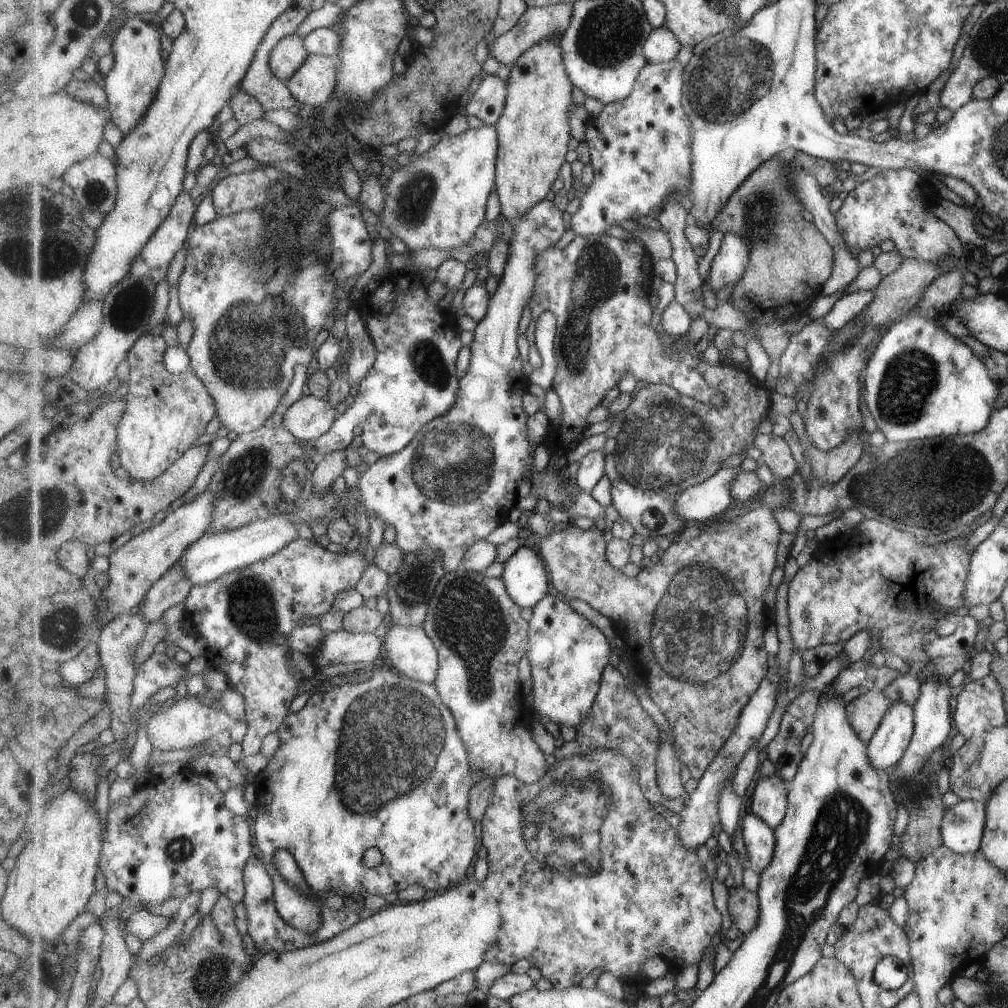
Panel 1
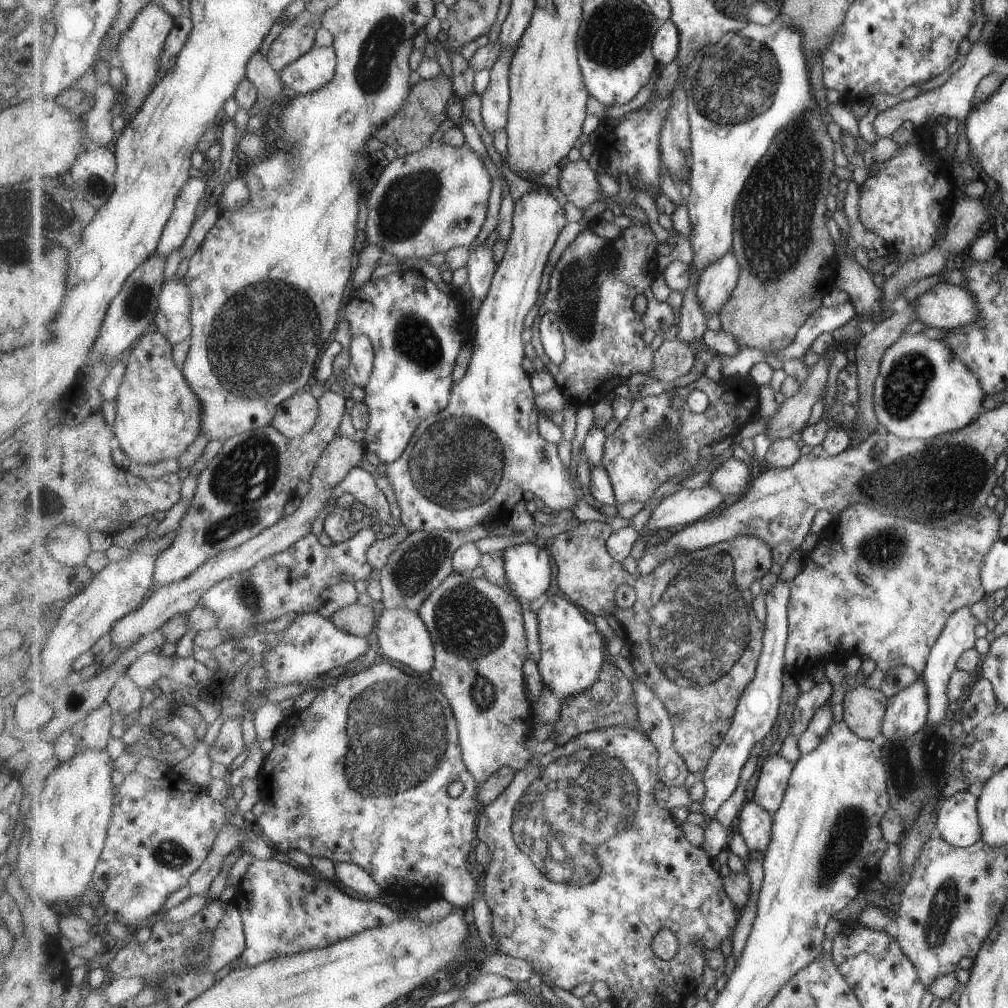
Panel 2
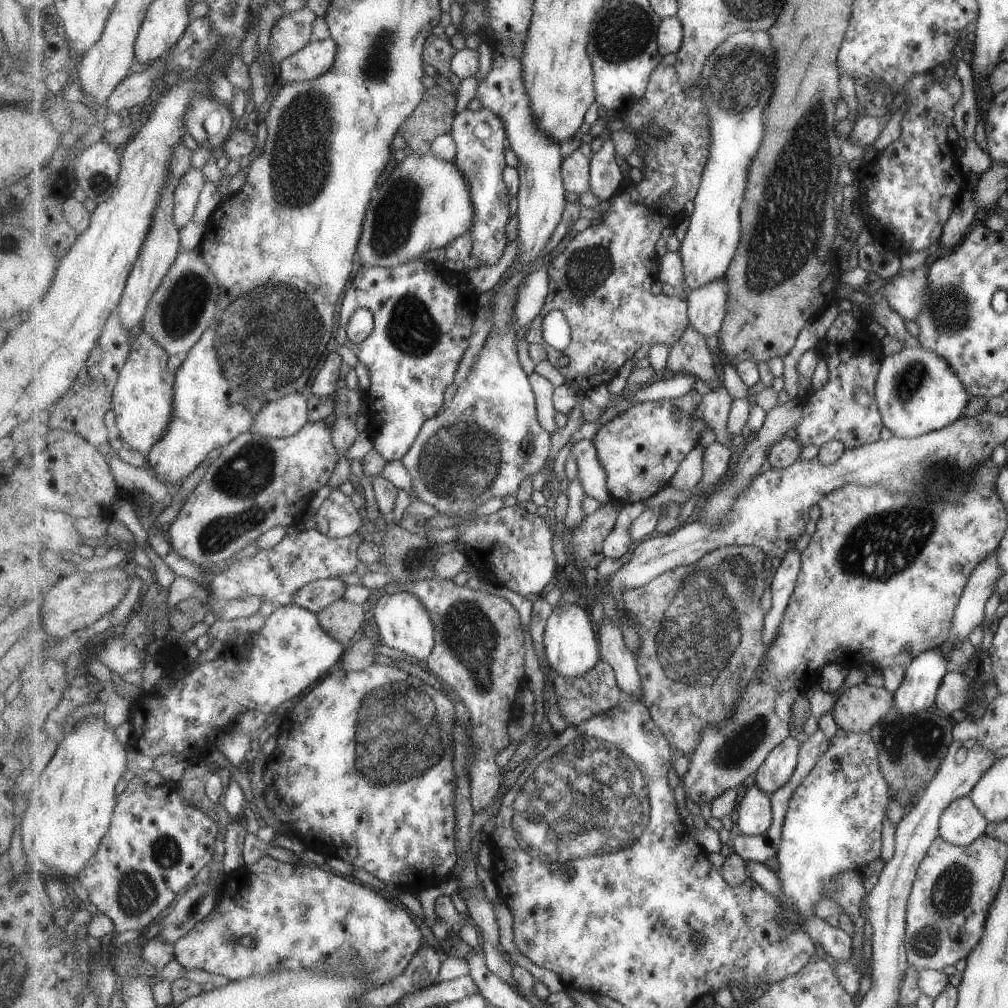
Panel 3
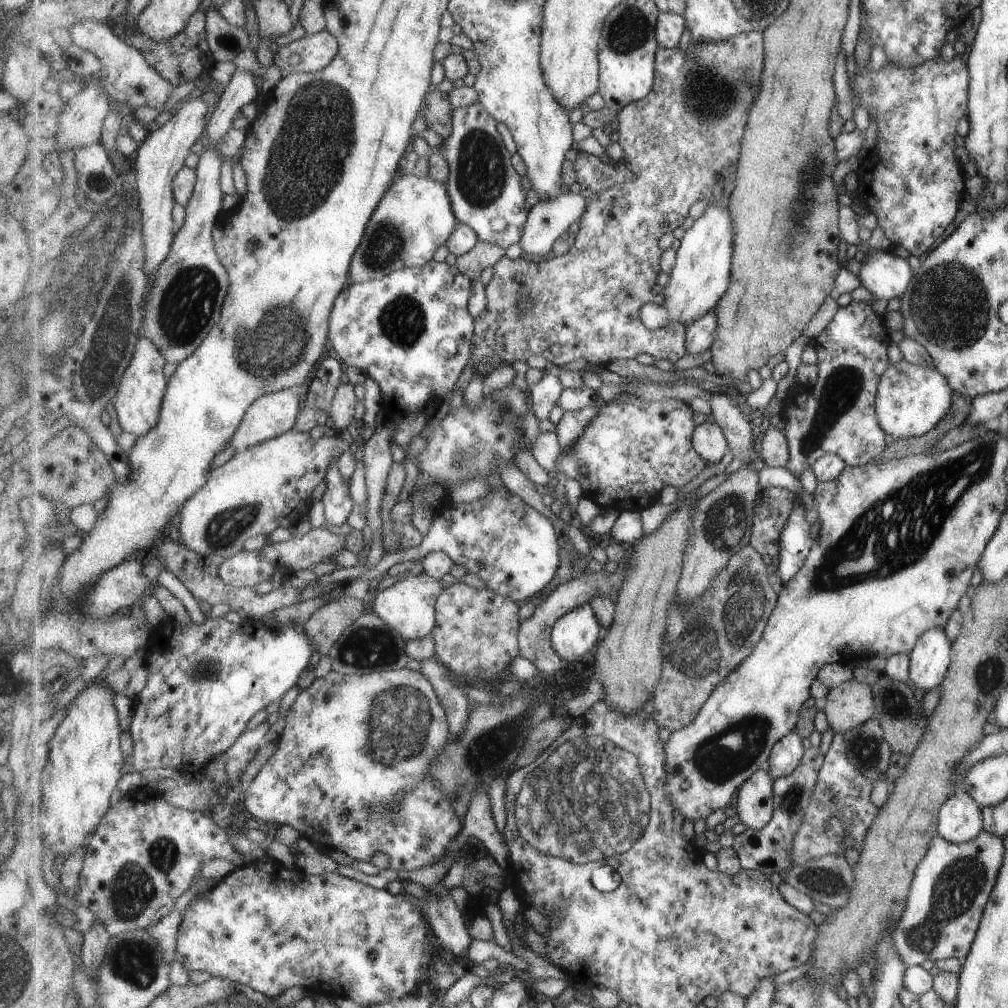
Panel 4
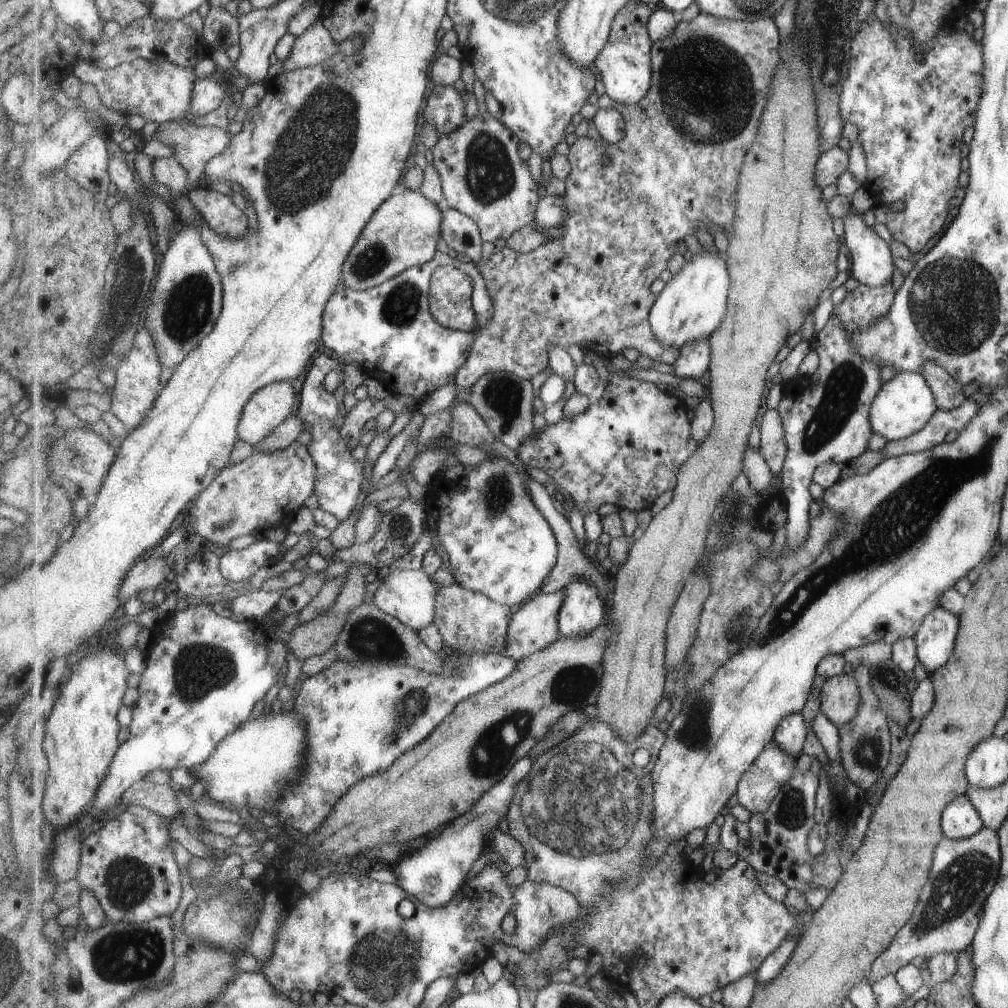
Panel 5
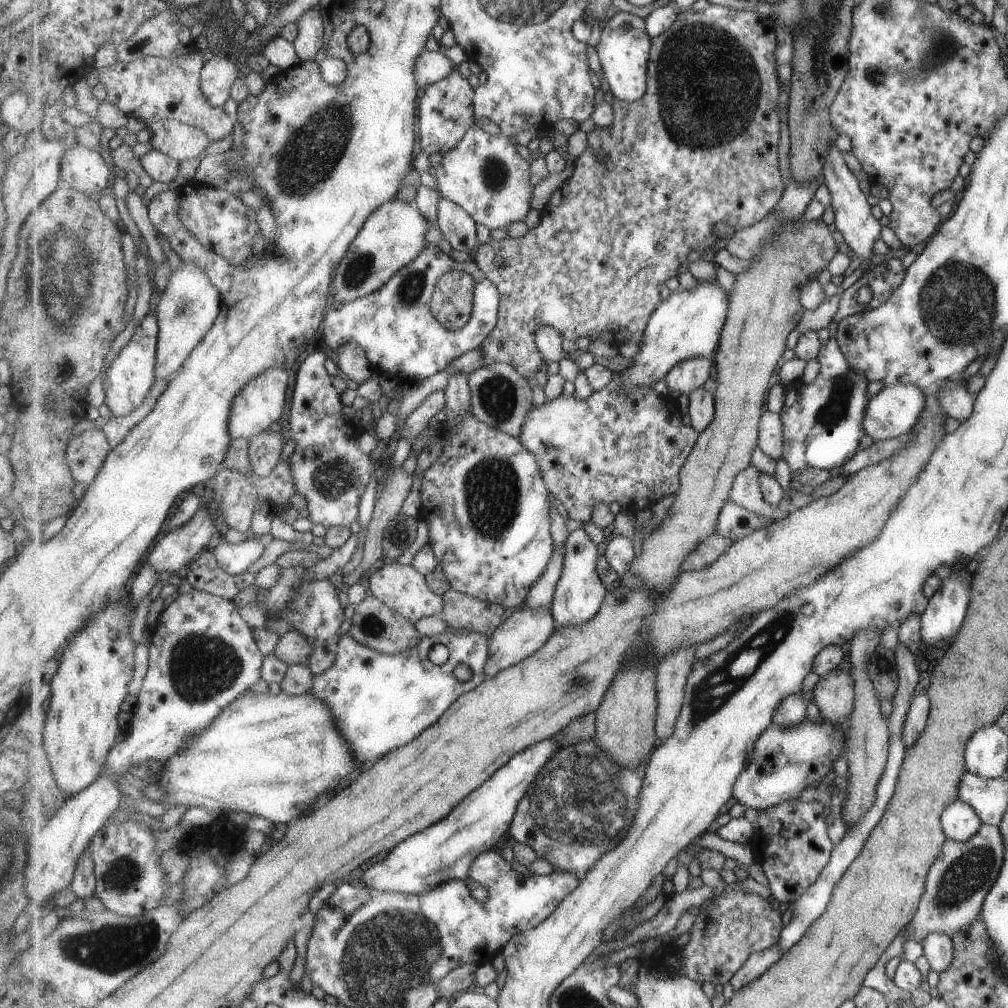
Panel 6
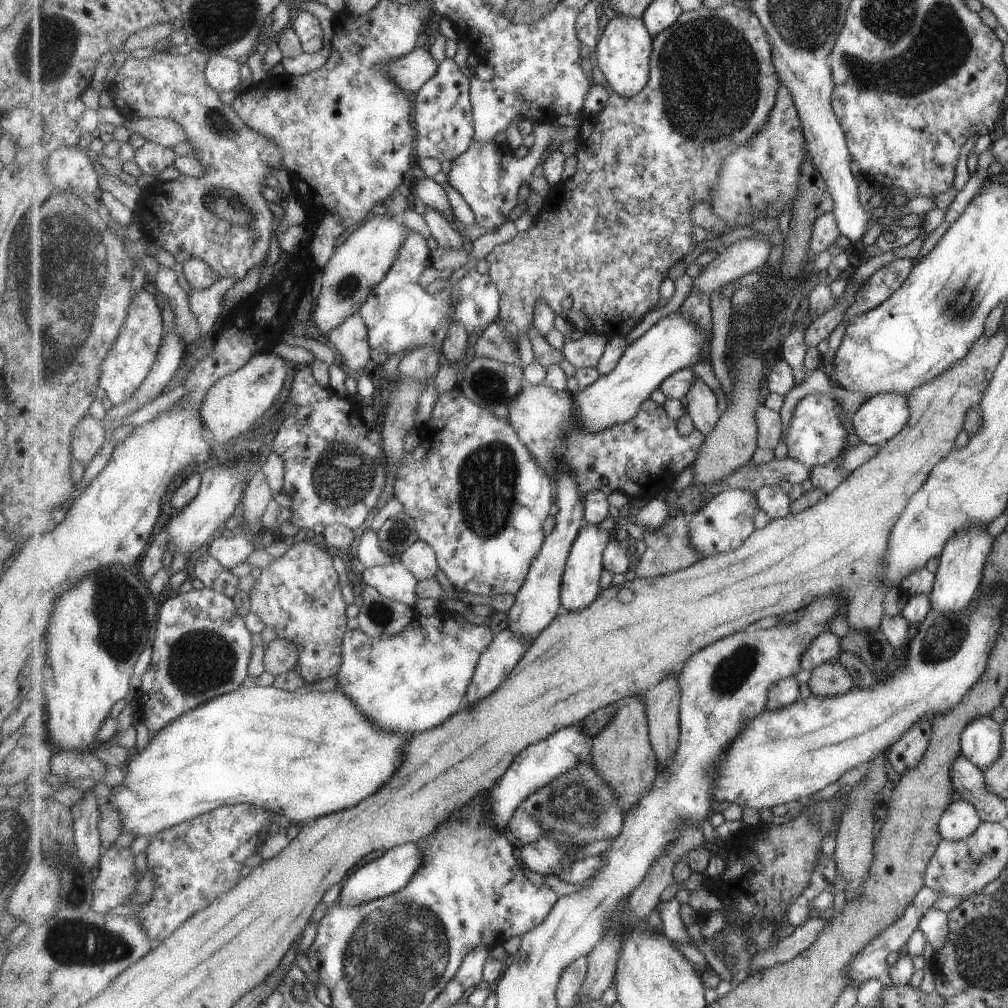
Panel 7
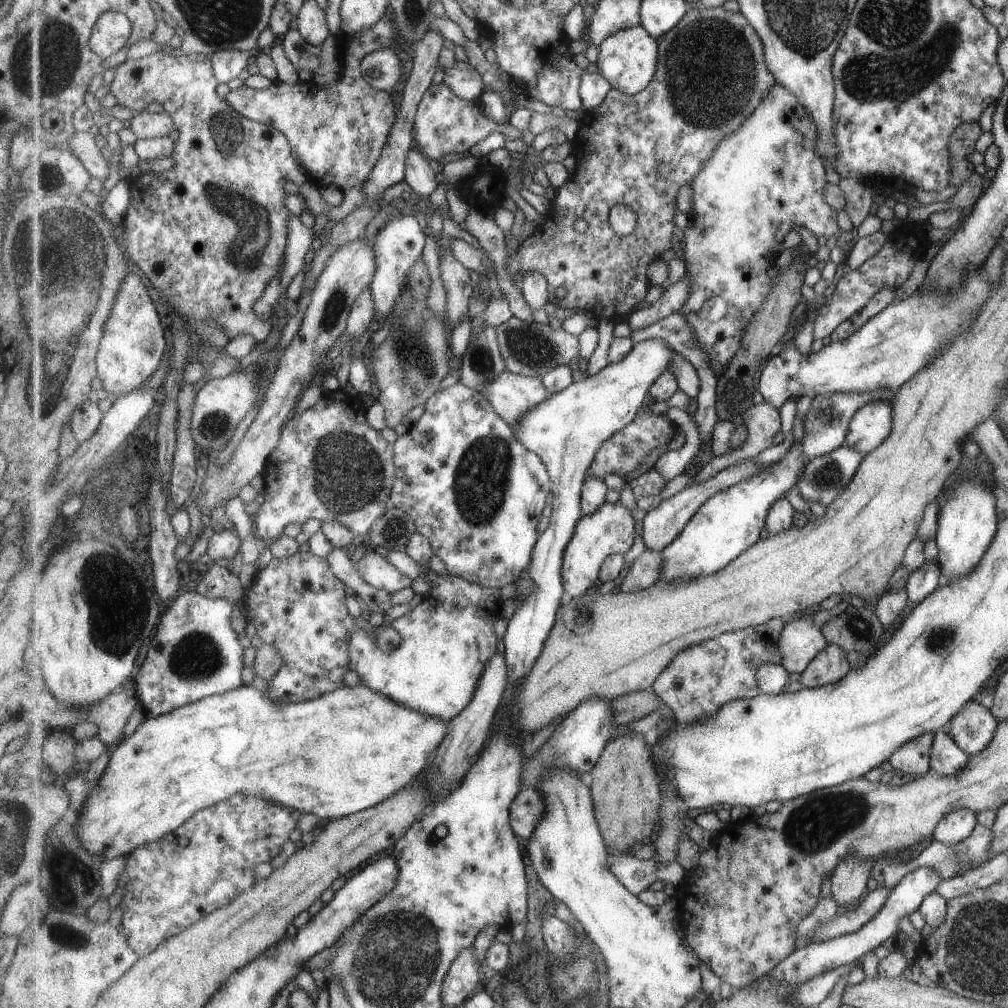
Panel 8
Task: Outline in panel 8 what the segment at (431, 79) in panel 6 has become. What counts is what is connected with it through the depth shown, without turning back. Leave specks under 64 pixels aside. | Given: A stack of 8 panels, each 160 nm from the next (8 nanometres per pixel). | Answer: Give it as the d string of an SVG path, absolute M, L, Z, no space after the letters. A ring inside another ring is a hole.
M390 47L368 54L360 67L367 84L386 92L393 92L403 72L403 64L397 52Z

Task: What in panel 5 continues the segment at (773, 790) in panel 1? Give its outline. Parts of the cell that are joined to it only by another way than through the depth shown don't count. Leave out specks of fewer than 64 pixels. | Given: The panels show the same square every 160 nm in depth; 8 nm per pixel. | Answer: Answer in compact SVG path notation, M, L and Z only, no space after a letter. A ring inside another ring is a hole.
M795 712L795 714L789 714L777 728L777 734L775 734L774 742L783 748L791 758L797 759L801 750L803 750L803 744L805 744L805 738L807 738L807 722L805 722L805 716L803 712Z

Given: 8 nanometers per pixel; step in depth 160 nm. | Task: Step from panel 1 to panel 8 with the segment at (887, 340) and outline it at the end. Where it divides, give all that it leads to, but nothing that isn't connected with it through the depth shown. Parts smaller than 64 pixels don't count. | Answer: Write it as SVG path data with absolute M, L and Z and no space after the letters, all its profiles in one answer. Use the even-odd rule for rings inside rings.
M871 400L851 418L843 444L859 450L865 456L890 435L893 419L889 400Z

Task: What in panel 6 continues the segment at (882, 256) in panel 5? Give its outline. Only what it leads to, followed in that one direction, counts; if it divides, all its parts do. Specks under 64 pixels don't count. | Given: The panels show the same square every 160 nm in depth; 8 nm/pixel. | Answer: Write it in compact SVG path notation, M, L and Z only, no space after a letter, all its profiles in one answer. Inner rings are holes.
M833 143L827 155L824 168L823 183L827 186L831 194L831 204L834 209L835 222L832 227L842 234L845 244L863 259L858 270L842 278L841 283L838 285L842 290L847 288L851 283L854 283L862 275L867 265L870 264L870 254L873 254L871 244L881 235L882 226L879 225L879 221L871 215L869 211L870 206L867 204L863 192L859 189L857 178L849 171L841 154L842 152L839 151Z

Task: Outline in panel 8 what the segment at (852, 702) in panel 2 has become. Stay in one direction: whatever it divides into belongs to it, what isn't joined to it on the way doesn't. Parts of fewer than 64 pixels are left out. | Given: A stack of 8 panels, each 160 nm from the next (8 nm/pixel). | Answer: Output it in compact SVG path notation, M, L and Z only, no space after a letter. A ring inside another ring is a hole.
M829 643L828 648L819 652L819 656L815 656L815 660L807 666L799 681L805 689L835 684L849 672L846 654L847 652L839 646Z

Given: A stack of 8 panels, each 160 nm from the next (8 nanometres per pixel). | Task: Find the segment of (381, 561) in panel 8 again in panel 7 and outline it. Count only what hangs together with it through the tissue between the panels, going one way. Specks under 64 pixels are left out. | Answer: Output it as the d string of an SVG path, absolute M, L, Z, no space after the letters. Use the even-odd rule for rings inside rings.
M401 560L360 569L363 574L363 582L378 590L383 596L405 603L411 608L417 604L418 577Z

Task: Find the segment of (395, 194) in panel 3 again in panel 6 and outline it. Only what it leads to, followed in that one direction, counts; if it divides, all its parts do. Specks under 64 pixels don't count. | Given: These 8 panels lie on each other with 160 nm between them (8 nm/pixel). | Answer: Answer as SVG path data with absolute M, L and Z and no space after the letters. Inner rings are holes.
M395 198L379 207L367 219L362 231L357 235L354 242L351 243L347 254L336 266L332 282L332 301L337 300L342 303L353 302L379 290L395 273L398 273L406 264L416 259L429 244L425 240L429 225L428 220L414 203L401 202L401 200Z

